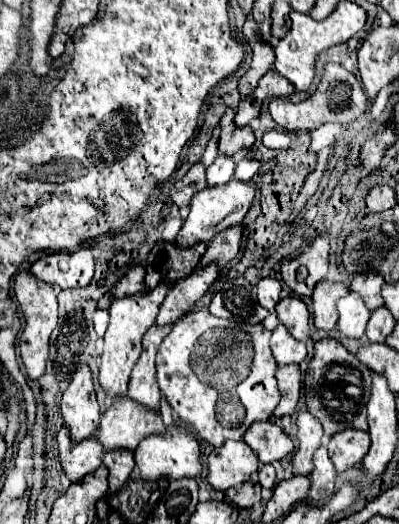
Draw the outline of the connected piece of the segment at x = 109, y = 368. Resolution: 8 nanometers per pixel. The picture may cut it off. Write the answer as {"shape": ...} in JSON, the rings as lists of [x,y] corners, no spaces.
{"shape":[[[159,283],[155,289],[141,291],[131,297],[115,299],[109,307],[111,311],[111,321],[105,333],[105,347],[101,353],[101,367],[99,367],[99,383],[105,391],[111,391],[115,395],[125,395],[127,393],[127,383],[129,383],[129,373],[133,365],[137,363],[137,357],[141,353],[141,339],[145,331],[155,323],[159,305],[165,299],[167,291],[171,289],[171,283]]]}

